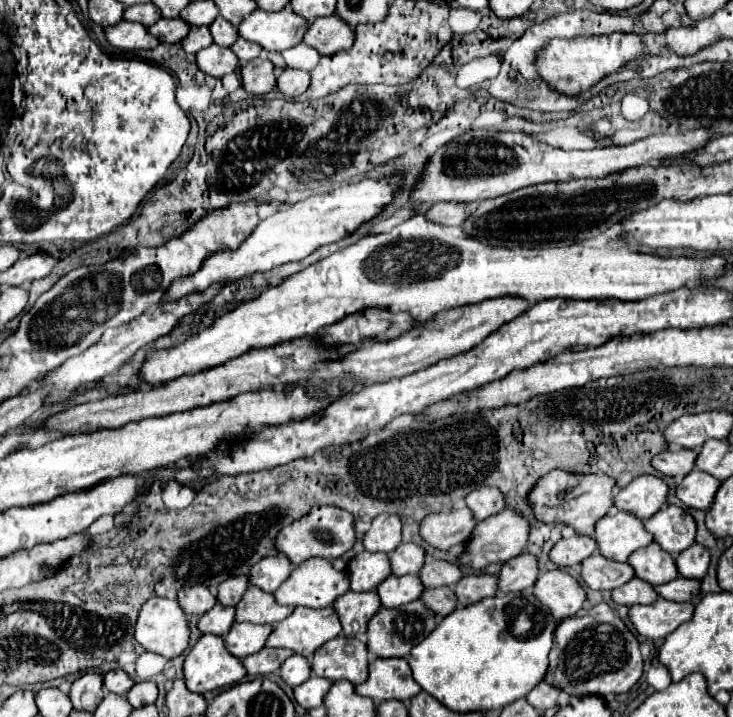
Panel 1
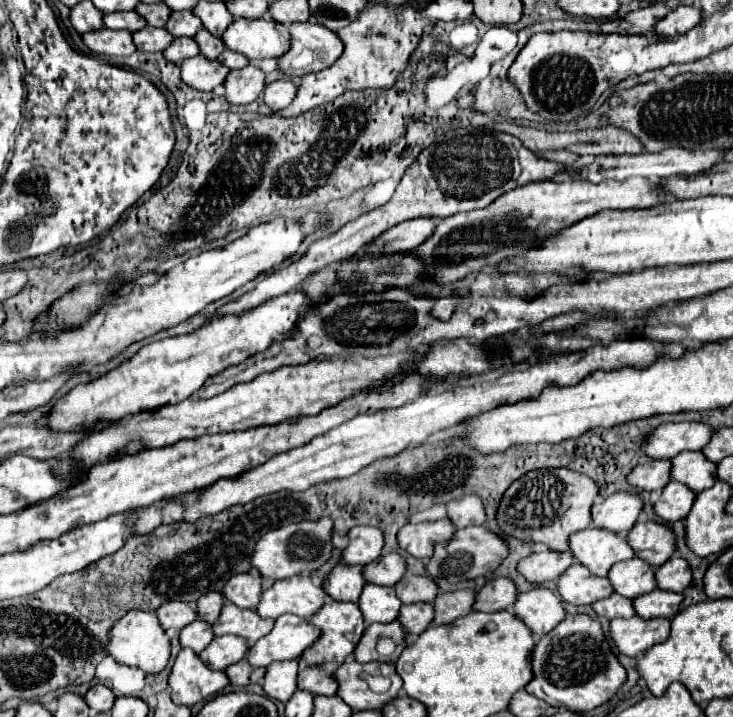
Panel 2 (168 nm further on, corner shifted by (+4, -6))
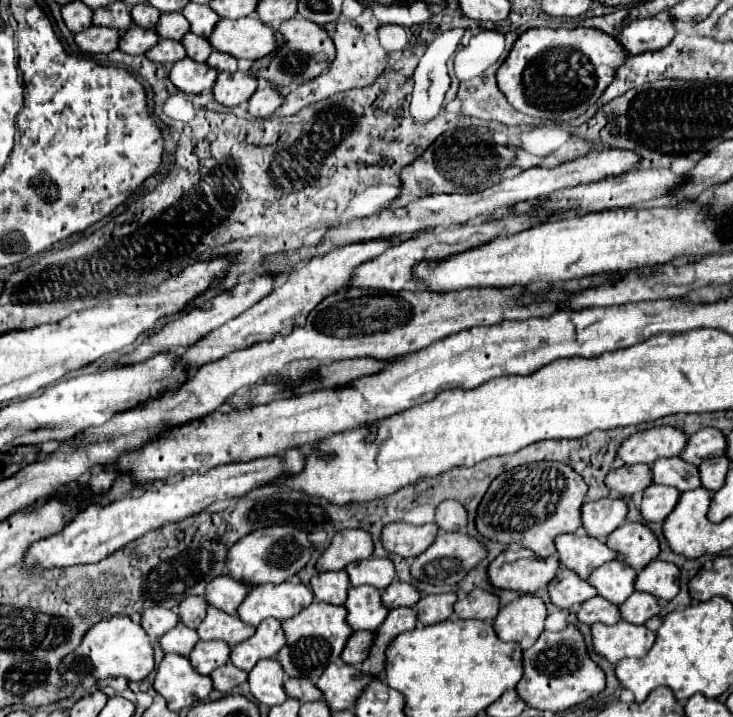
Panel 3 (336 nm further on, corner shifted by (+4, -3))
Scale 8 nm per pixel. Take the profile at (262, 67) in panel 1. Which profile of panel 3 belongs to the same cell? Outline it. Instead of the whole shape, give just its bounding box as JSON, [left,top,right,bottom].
[214,72,258,106]

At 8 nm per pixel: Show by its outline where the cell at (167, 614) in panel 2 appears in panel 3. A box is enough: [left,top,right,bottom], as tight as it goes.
[142,606,180,642]

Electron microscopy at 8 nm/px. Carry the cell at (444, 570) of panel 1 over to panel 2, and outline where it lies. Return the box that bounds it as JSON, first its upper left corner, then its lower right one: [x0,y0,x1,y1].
[396,575,438,605]

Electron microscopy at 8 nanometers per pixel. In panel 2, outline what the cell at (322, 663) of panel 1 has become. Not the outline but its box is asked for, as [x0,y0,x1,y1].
[298,667,338,695]

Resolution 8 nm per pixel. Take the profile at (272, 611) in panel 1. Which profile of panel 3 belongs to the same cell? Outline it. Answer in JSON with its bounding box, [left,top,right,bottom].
[198,608,256,646]

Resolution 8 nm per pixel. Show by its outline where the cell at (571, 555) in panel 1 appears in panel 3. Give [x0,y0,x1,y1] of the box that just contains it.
[488,550,560,594]

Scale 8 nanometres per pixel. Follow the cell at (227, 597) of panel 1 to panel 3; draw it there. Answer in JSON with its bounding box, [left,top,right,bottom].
[180,596,208,628]

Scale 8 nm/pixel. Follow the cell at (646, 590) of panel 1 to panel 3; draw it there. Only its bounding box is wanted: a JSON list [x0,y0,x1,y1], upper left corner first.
[578,596,620,624]

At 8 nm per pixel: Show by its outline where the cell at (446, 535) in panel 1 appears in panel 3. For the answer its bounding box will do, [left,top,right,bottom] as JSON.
[382,522,438,558]

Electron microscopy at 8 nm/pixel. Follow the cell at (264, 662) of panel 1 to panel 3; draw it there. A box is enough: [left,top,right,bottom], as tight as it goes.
[210,662,248,692]

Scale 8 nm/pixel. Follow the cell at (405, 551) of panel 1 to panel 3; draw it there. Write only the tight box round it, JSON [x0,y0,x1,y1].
[346,558,396,590]

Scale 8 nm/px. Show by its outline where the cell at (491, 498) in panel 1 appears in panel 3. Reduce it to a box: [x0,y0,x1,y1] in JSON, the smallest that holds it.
[434,500,468,532]

